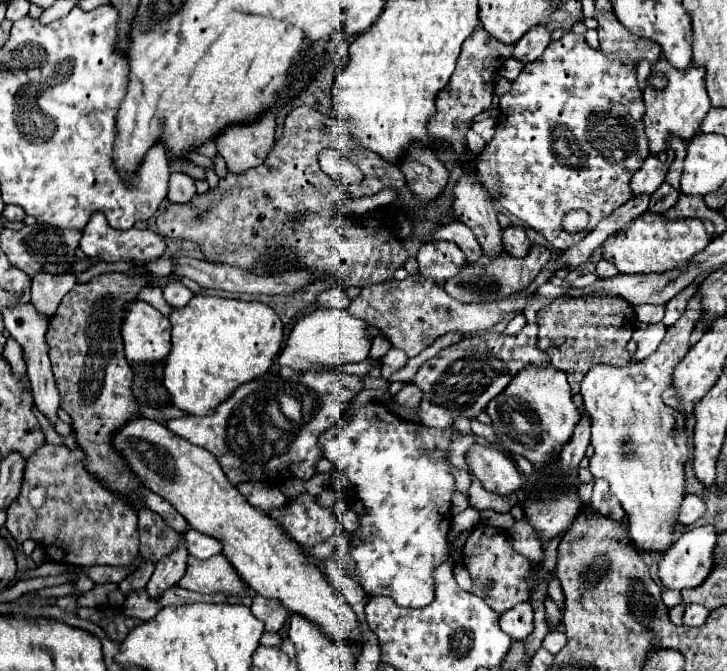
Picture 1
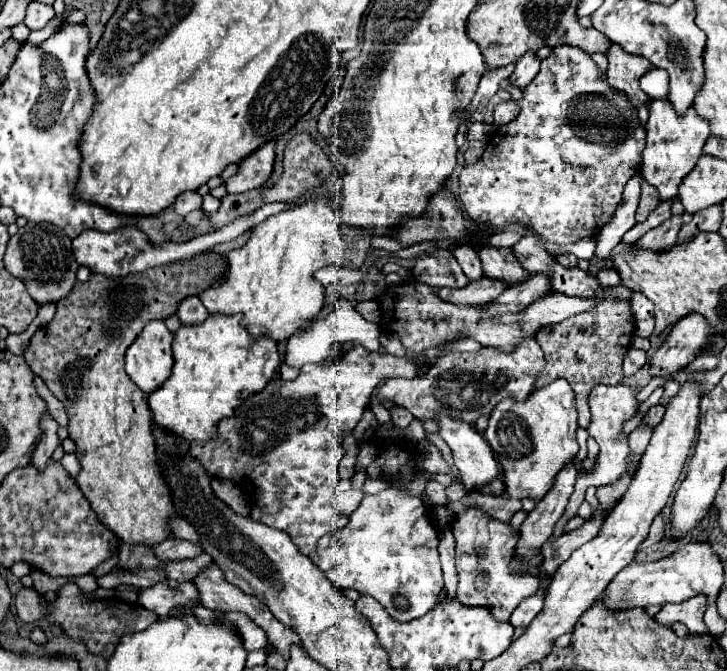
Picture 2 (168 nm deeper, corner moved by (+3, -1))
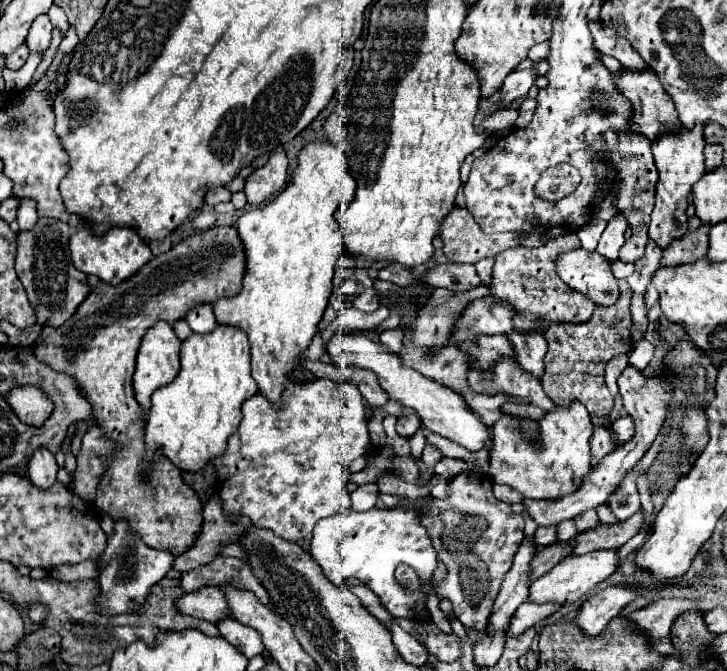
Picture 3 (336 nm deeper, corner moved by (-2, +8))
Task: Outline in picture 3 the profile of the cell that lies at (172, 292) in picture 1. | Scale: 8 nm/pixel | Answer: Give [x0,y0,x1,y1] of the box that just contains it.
[186,304,216,332]

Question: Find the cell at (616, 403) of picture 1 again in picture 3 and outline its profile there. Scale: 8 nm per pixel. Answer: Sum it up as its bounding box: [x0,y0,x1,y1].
[592,426,612,460]

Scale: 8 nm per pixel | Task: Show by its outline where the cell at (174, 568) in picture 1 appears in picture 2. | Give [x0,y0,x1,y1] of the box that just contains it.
[139,579,199,617]

